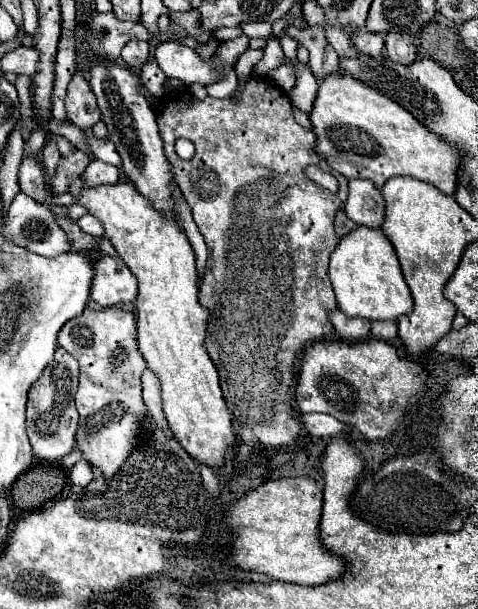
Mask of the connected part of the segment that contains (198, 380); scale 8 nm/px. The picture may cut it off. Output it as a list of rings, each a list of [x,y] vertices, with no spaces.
[[[73,176],[69,182],[69,194],[75,196],[77,204],[85,206],[91,216],[101,220],[105,228],[105,236],[111,240],[117,254],[123,258],[123,262],[139,280],[139,296],[135,304],[137,320],[139,320],[137,326],[139,352],[143,354],[149,370],[159,376],[163,412],[167,416],[175,440],[197,464],[209,466],[213,470],[223,468],[227,452],[235,448],[235,430],[233,430],[231,414],[225,406],[219,388],[217,368],[203,346],[209,310],[203,304],[199,304],[199,274],[195,266],[195,254],[187,236],[177,226],[177,222],[169,222],[169,218],[161,218],[161,214],[157,214],[149,206],[149,202],[145,202],[145,198],[141,198],[141,194],[137,194],[133,186],[129,186],[129,182],[87,186],[83,176]]]

